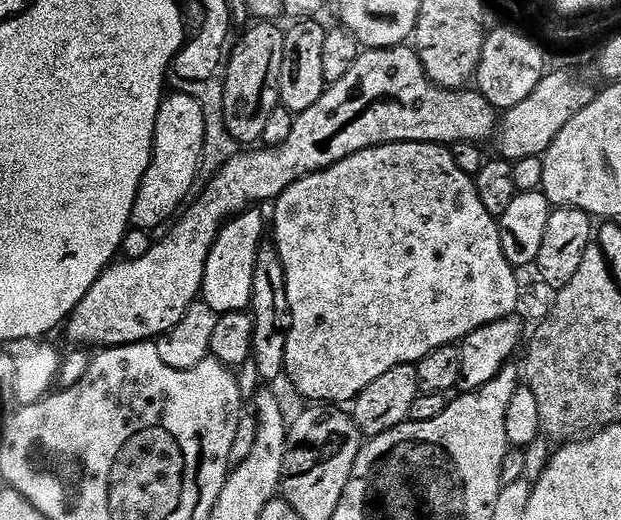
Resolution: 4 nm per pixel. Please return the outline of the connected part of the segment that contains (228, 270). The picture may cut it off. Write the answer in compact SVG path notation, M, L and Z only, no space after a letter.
M251 207L222 226L220 235L210 252L210 269L204 275L201 300L212 311L220 315L240 313L251 308L254 300L254 272L258 248L264 243L262 237L262 217L257 208Z

